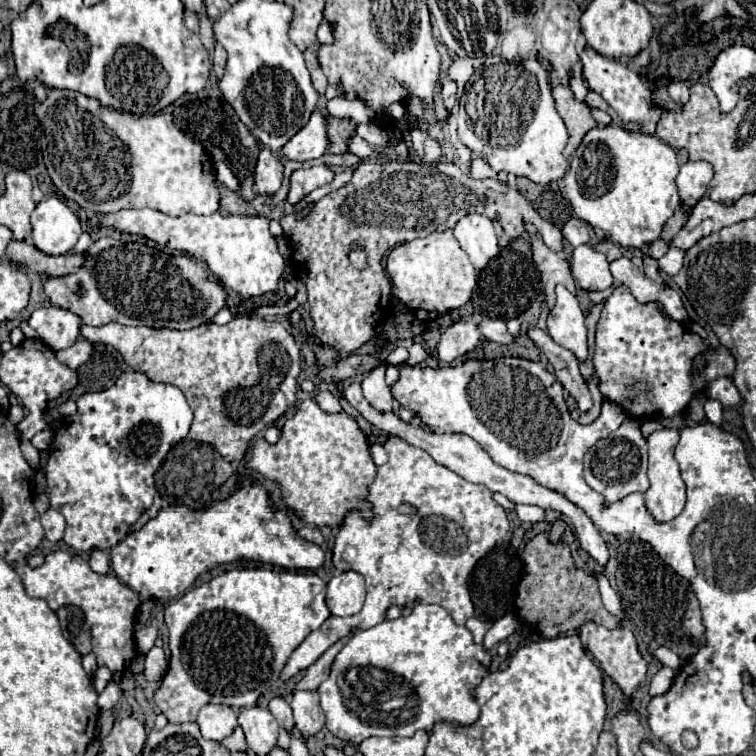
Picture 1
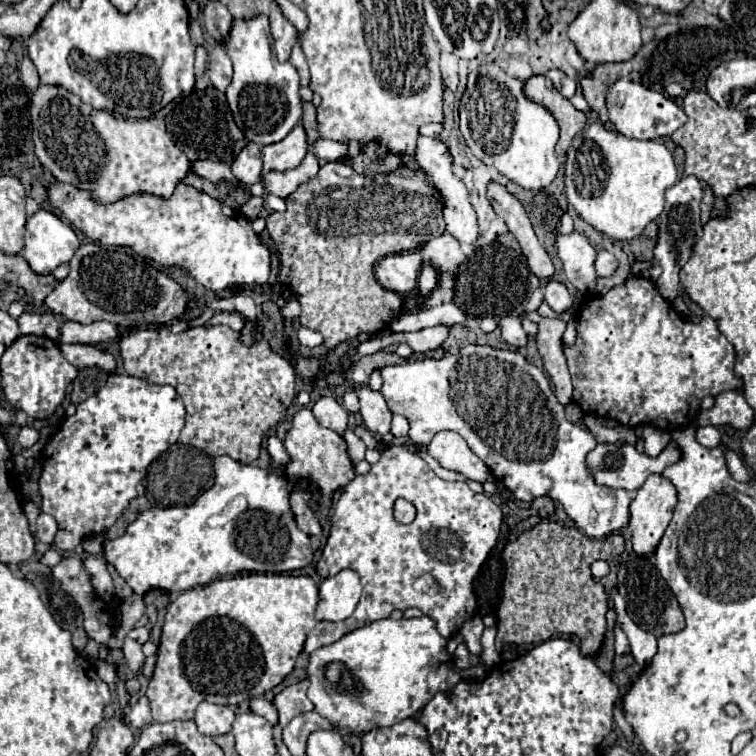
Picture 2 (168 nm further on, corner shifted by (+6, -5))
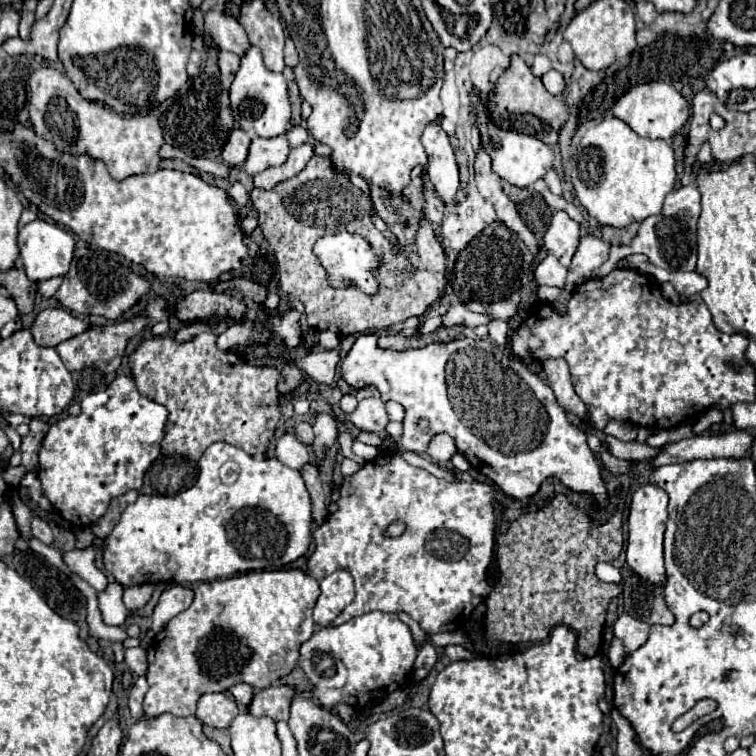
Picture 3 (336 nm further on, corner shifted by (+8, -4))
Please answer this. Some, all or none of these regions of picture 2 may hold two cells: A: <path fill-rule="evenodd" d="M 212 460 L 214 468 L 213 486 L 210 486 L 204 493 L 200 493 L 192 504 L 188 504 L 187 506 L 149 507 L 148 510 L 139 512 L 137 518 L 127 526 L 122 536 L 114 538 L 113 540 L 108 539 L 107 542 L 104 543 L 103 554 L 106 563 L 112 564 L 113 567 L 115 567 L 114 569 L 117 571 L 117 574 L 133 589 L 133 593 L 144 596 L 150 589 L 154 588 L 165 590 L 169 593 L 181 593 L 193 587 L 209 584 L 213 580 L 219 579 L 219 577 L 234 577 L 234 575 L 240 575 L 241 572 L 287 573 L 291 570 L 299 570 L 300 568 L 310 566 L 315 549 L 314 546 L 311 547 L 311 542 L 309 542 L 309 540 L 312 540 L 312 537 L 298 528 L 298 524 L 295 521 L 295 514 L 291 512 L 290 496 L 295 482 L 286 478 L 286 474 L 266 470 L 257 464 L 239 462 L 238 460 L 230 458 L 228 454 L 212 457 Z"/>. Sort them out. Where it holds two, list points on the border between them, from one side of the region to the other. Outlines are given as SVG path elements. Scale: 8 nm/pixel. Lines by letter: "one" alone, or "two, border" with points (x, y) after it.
A: one

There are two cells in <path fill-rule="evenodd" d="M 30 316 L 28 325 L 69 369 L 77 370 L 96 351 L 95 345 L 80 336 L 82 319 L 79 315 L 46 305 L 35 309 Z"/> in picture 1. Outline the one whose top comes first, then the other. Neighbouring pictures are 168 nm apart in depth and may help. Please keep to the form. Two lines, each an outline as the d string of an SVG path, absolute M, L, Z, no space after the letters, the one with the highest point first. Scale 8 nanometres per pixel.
M46 305L35 309L30 316L28 325L54 352L72 347L81 337L82 319L67 309Z
M80 337L72 347L56 351L54 354L60 362L63 362L63 365L69 369L77 370L80 365L88 361L94 351L96 351L95 345Z

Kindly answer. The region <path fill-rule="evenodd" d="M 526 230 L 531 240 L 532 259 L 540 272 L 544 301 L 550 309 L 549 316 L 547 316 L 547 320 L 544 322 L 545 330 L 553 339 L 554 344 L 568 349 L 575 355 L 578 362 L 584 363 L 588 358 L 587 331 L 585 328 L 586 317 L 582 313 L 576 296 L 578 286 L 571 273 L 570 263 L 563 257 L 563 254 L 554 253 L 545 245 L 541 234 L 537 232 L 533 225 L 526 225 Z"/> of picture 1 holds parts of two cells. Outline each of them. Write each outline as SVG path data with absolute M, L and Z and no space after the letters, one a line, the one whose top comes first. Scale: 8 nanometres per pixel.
M526 225L526 230L531 240L532 259L540 272L544 301L551 310L556 305L558 284L566 287L573 295L577 295L578 286L571 273L570 263L563 254L551 251L533 225Z
M558 284L556 305L550 310L544 327L554 344L571 351L581 363L588 358L585 318L577 296Z

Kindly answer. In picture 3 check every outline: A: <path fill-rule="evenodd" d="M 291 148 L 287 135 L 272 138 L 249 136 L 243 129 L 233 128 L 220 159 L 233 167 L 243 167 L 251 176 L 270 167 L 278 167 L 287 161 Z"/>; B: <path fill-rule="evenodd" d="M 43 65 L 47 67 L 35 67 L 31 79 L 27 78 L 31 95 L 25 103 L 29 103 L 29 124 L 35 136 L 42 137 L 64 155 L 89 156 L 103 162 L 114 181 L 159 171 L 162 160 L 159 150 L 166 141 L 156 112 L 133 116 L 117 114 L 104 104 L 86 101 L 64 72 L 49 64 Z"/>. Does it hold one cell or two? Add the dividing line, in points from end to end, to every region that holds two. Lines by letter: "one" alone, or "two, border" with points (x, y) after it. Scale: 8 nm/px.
A: two, border (253, 137), (250, 141), (248, 155), (242, 166)
B: one

